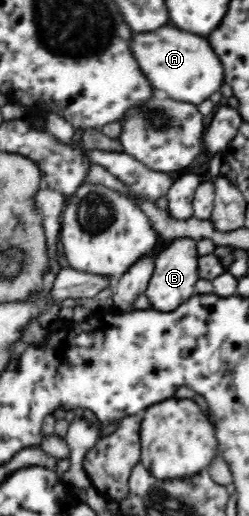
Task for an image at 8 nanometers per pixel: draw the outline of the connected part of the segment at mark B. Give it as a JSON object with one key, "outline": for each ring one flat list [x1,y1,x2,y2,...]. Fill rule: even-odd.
{"outline":[[175,238,166,248,157,253,154,258,156,267,152,271,152,277,144,293,151,309,169,312,195,295,196,281,199,280,198,259,196,240,192,238]]}

